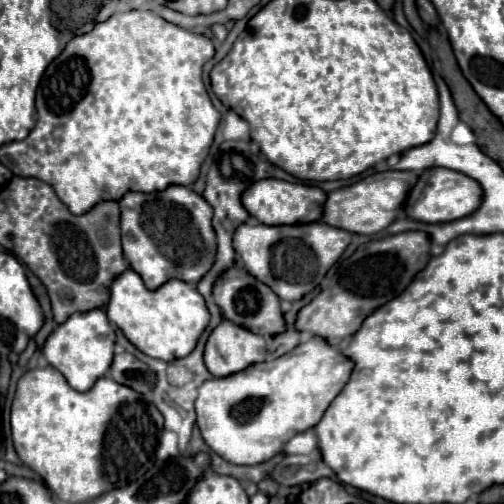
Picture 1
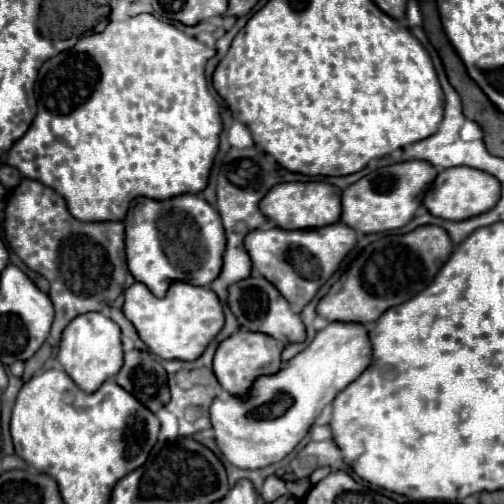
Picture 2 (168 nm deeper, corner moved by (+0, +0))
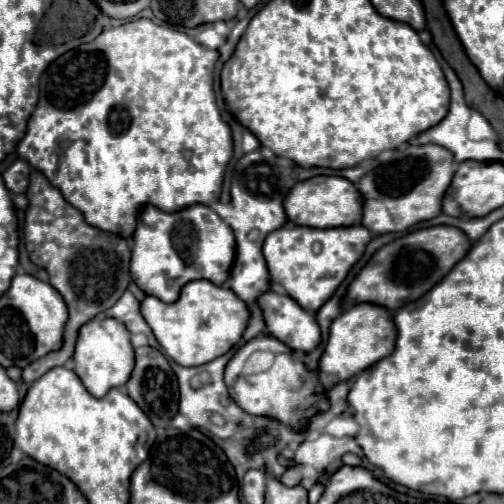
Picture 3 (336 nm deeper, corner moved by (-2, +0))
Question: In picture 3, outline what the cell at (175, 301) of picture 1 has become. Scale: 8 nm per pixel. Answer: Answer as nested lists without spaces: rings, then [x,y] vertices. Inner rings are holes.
[[[208,280],[188,282],[180,298],[172,304],[146,296],[142,300],[142,314],[166,356],[180,366],[200,366],[226,354],[240,342],[250,320],[248,306],[230,288],[216,286]]]

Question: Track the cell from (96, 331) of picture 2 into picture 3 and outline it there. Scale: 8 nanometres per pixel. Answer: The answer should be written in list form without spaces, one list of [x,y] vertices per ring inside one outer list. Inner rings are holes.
[[[92,318],[92,322],[84,324],[74,350],[74,372],[86,386],[86,390],[102,398],[110,388],[124,386],[134,368],[134,348],[130,344],[130,332],[126,326],[114,318]]]

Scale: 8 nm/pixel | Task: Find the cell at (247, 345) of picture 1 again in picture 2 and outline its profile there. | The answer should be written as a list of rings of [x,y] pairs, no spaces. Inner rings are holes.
[[[238,330],[218,344],[214,354],[214,374],[226,392],[246,394],[246,386],[250,386],[258,374],[274,374],[280,370],[281,351],[280,344],[266,334]]]

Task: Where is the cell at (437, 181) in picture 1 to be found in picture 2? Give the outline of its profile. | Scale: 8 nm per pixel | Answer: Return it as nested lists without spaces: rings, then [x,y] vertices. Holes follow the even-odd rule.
[[[468,166],[458,168],[446,168],[438,172],[438,176],[432,182],[432,188],[424,196],[424,208],[444,220],[466,220],[472,216],[478,216],[494,206],[498,202],[498,180],[490,178],[490,174],[482,174],[482,170],[470,170]]]

